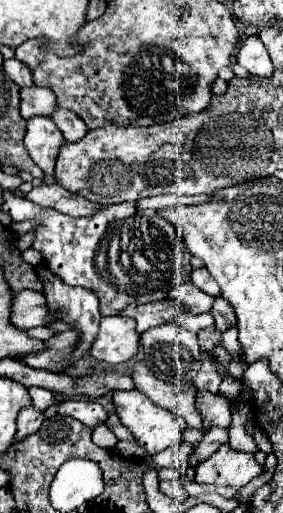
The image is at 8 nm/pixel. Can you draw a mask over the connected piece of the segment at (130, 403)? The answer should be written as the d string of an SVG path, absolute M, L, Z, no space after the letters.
M129 390L129 392L113 392L113 404L115 404L115 412L121 420L121 424L137 438L139 446L145 448L147 454L157 454L173 444L181 444L185 440L183 432L187 428L187 424L177 418L173 412L167 412L165 408L159 408L155 404L151 404L151 400L147 400L147 396L143 396L137 390Z

